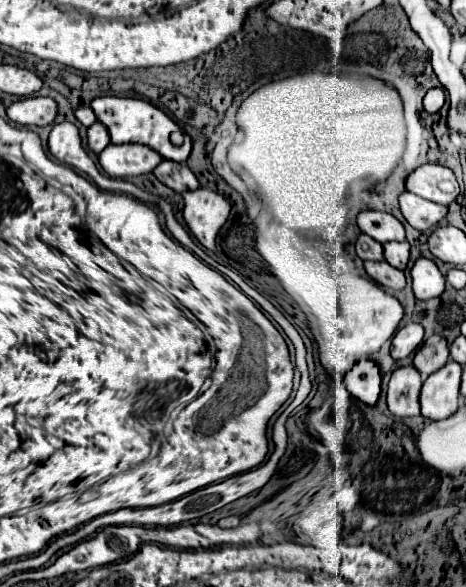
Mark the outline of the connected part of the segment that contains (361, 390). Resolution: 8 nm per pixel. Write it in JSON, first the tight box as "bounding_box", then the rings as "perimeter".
{"bounding_box":[344,358,380,406],"perimeter":[[[364,358],[352,366],[344,378],[344,384],[354,398],[374,406],[380,396],[380,368],[372,360]]]}

